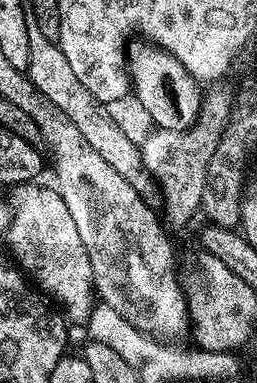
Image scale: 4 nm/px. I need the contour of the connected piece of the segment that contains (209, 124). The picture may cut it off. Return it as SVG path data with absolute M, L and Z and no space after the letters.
M211 87L211 89L202 94L200 103L200 111L196 117L195 124L187 130L167 130L158 127L150 127L147 131L135 131L134 138L138 144L139 151L142 155L142 163L146 167L147 173L151 174L151 180L156 183L159 193L163 195L165 203L165 215L168 221L181 227L187 224L201 209L201 199L205 187L205 175L207 164L210 163L210 156L216 150L218 141L222 137L222 133L226 129L227 121L230 119L230 111L232 105L232 90L215 89L219 87Z

